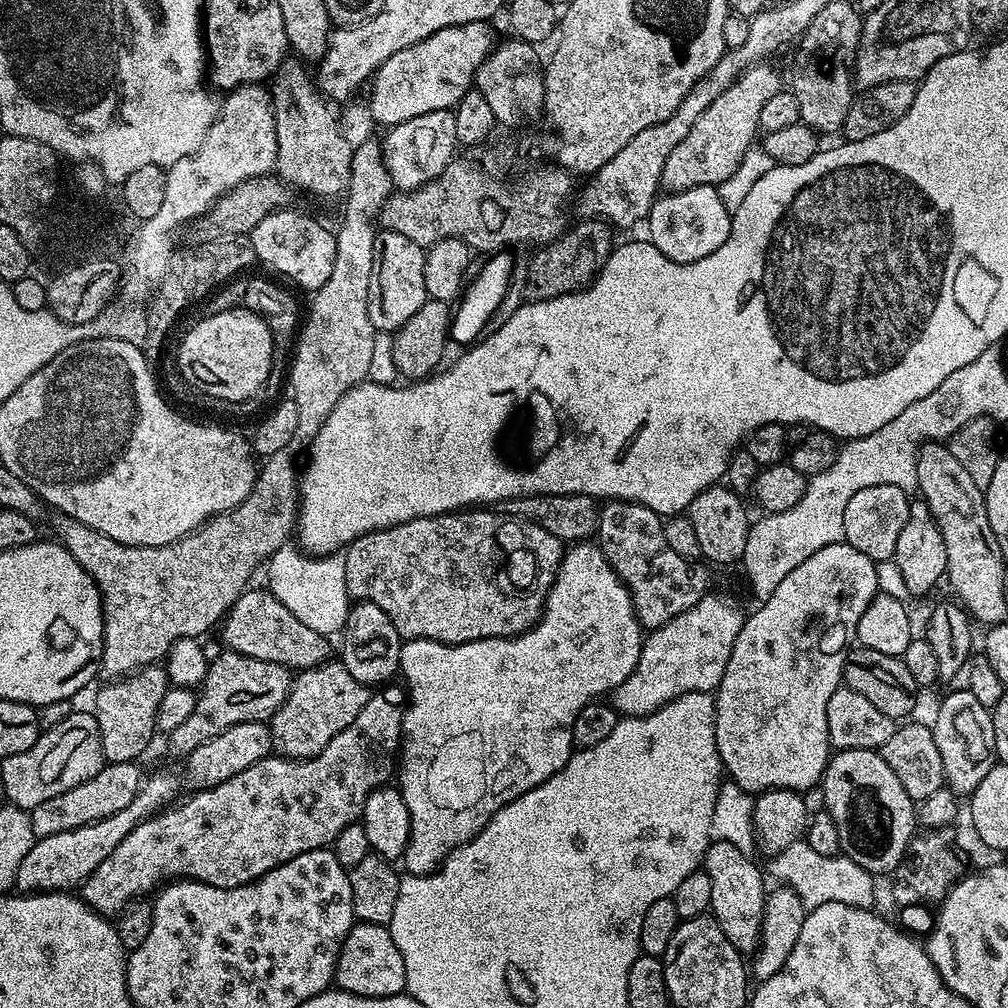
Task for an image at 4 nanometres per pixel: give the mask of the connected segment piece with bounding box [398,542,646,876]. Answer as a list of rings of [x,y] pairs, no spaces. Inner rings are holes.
[[[576,542],[560,559],[560,569],[556,572],[556,579],[553,580],[552,589],[548,592],[544,613],[521,636],[495,636],[465,644],[443,644],[437,640],[404,640],[400,645],[399,675],[404,676],[405,682],[408,683],[408,708],[406,704],[402,712],[404,721],[398,753],[398,787],[406,802],[406,810],[410,810],[410,838],[402,857],[403,871],[414,876],[428,876],[435,872],[453,850],[463,844],[469,844],[487,826],[494,813],[502,810],[502,806],[514,802],[514,798],[534,790],[534,786],[558,774],[558,770],[566,766],[574,751],[574,718],[578,718],[578,714],[587,704],[607,697],[615,692],[618,685],[626,682],[626,678],[630,678],[634,666],[638,666],[638,658],[645,639],[645,629],[636,617],[632,605],[632,593],[620,581],[620,575],[613,570],[612,563],[604,557],[604,551],[600,549],[599,543]]]

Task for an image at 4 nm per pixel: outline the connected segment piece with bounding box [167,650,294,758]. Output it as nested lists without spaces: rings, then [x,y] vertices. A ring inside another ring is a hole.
[[[224,650],[217,660],[209,663],[208,672],[198,688],[194,714],[190,714],[190,718],[186,718],[186,722],[182,722],[182,726],[167,737],[169,754],[187,758],[193,750],[202,746],[202,742],[218,738],[218,734],[230,730],[230,726],[238,726],[242,722],[271,721],[278,706],[286,702],[293,679],[293,673],[286,666]]]

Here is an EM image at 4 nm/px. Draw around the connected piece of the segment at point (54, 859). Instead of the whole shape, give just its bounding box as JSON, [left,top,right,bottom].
[15,770,178,894]

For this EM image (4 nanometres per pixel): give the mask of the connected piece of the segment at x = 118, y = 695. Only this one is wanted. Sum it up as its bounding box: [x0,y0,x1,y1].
[94,663,169,764]

